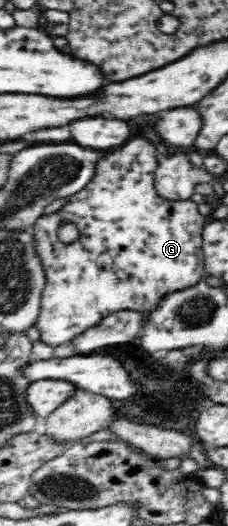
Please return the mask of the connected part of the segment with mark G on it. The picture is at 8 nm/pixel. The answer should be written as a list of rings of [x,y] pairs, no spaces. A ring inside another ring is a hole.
[[[132,139],[130,143],[124,144],[124,147],[119,147],[115,150],[110,150],[108,156],[98,159],[96,163],[96,171],[92,175],[92,179],[88,182],[88,185],[84,187],[82,191],[72,194],[65,198],[64,205],[49,215],[40,216],[36,223],[33,225],[31,231],[32,238],[36,242],[36,254],[40,258],[40,264],[42,264],[42,270],[44,270],[45,285],[44,290],[40,295],[40,309],[38,317],[36,317],[36,327],[40,332],[40,338],[44,340],[44,343],[56,347],[57,345],[64,345],[72,343],[75,337],[83,334],[87,329],[98,325],[104,318],[109,315],[115,314],[117,311],[130,310],[137,311],[143,314],[148,314],[154,311],[160,300],[168,294],[174,292],[184,291],[184,289],[190,289],[190,287],[196,287],[198,283],[202,283],[205,275],[205,255],[203,253],[203,231],[209,218],[206,218],[200,214],[198,210],[198,204],[191,199],[164,199],[155,188],[155,171],[159,166],[157,151],[157,145],[146,139]],[[64,221],[71,221],[77,225],[80,235],[76,241],[72,243],[64,243],[58,237],[58,226]]]

